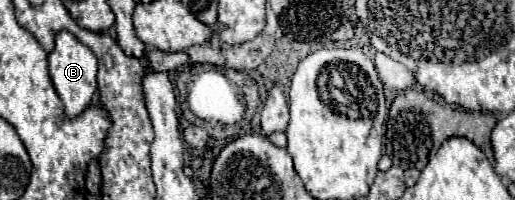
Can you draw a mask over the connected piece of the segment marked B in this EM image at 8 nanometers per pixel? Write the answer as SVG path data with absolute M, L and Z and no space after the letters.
M61 30L55 38L55 48L49 54L49 74L55 90L65 106L65 118L77 118L93 100L97 90L97 58L91 48L83 46L71 32Z

